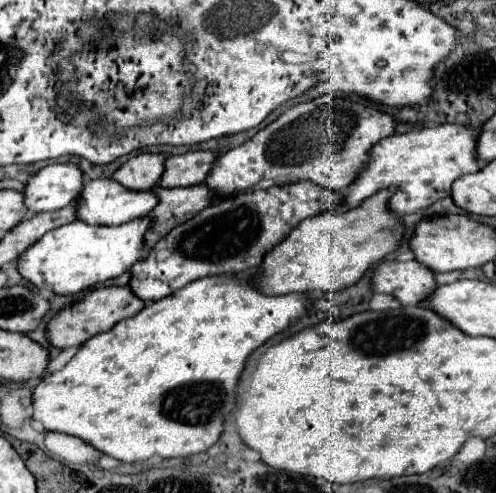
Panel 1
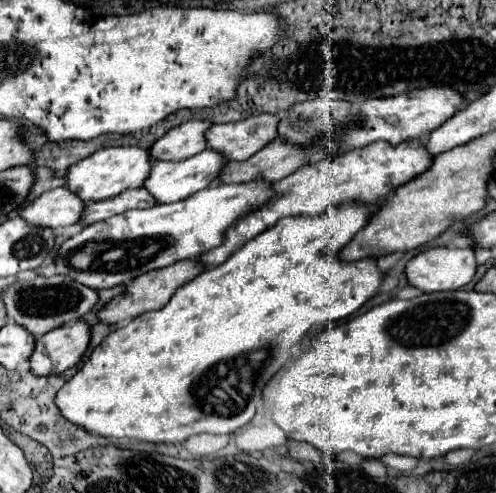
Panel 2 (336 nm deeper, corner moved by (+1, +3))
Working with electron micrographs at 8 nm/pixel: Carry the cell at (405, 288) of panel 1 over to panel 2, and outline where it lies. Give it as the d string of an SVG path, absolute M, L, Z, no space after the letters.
M446 246L430 248L408 260L404 272L410 286L422 292L458 290L476 274L474 250Z

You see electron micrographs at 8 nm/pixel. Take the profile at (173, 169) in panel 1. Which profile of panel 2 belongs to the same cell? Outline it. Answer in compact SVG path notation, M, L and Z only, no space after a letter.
M260 114L232 124L212 124L206 130L208 148L226 156L228 162L242 162L256 154L276 136L276 116Z

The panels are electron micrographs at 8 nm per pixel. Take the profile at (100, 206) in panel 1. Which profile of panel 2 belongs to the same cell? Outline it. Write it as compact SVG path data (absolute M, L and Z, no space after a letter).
M202 150L200 154L180 160L180 162L154 162L148 178L144 180L144 188L156 198L156 202L178 202L194 192L206 188L212 180L218 178L222 166L226 164L226 158L214 150Z

